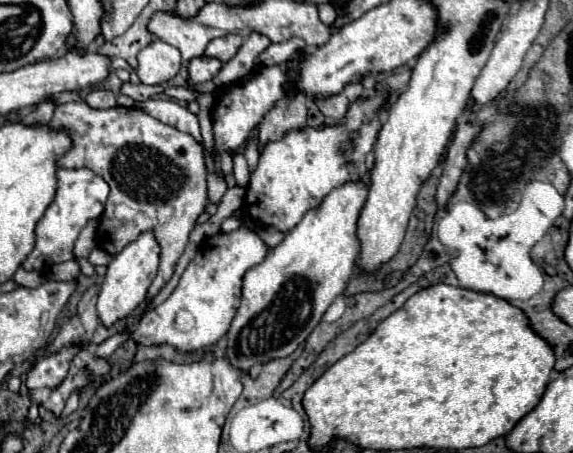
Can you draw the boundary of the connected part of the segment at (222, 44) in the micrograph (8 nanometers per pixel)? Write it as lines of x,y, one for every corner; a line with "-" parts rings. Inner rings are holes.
226,35
226,37
212,39
206,47
206,57
214,57
214,59
220,59
222,63
228,63
236,55
240,45
242,45
240,35

